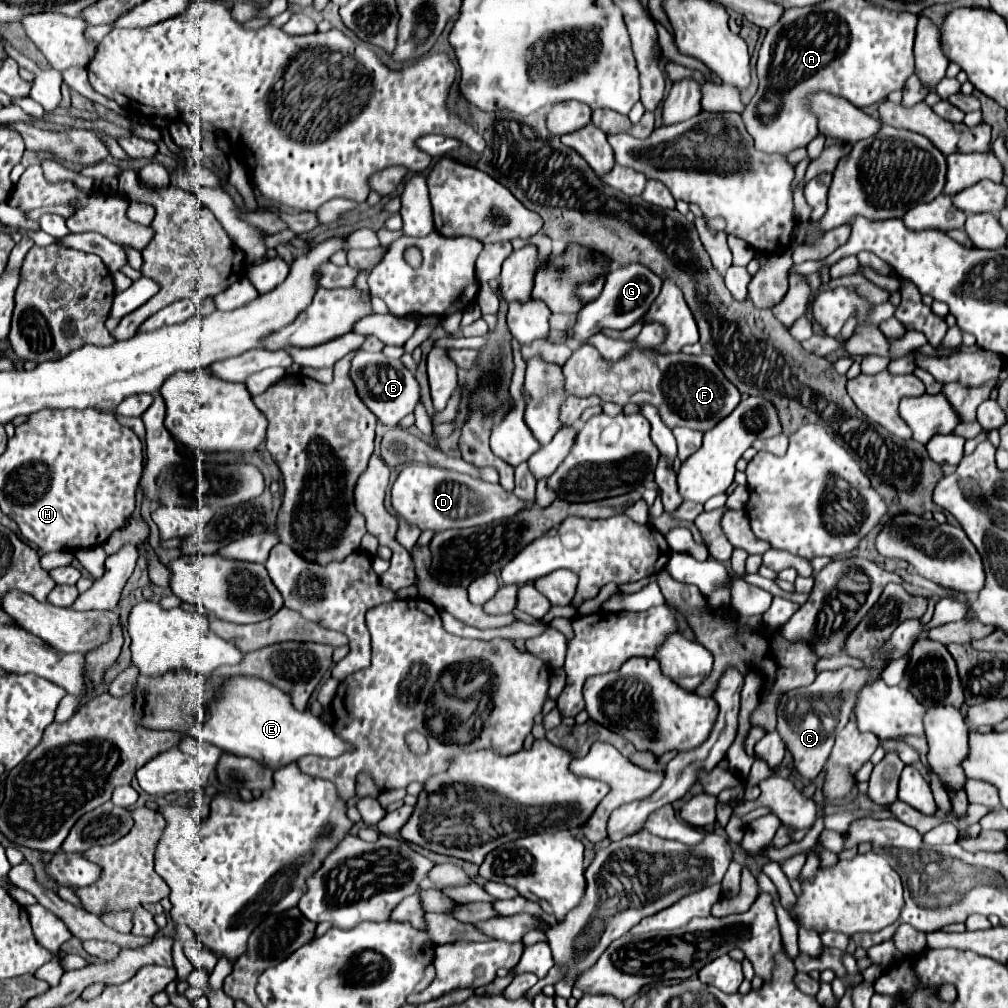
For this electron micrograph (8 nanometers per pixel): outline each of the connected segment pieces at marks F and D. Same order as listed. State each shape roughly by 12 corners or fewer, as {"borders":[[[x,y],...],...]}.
{"borders":[[[580,345],[570,395],[626,405],[646,391],[670,429],[704,433],[738,389],[710,355]],[[404,465],[392,509],[420,531],[486,525],[526,507],[466,473]]]}

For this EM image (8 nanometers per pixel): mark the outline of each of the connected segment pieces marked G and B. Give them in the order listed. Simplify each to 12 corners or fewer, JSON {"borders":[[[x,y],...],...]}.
{"borders":[[[638,263],[614,269],[580,309],[568,337],[628,329],[660,293]],[[358,349],[350,379],[384,425],[412,413],[420,385],[402,361]]]}

